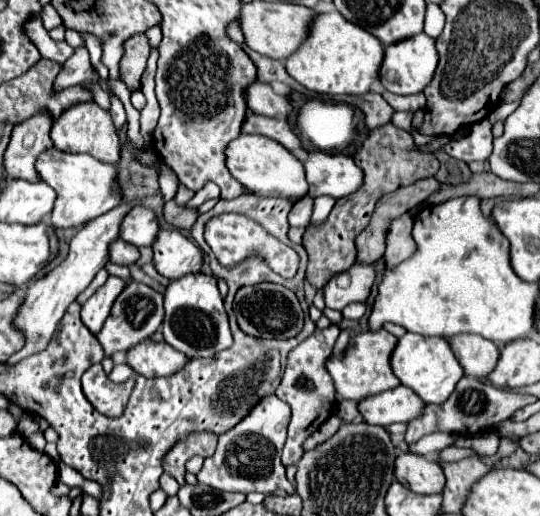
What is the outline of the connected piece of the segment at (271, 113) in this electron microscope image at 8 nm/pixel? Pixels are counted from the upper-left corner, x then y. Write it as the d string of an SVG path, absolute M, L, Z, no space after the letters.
M253 81L247 89L245 89L245 101L247 101L247 107L253 111L253 113L259 113L259 115L267 115L267 117L287 117L291 113L291 105L285 97L277 95L271 85L267 83L259 83L259 81Z

